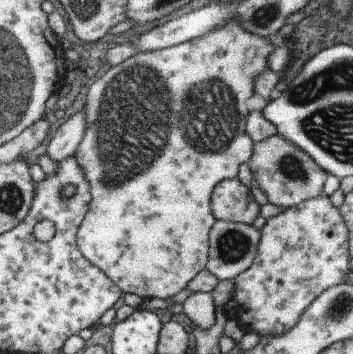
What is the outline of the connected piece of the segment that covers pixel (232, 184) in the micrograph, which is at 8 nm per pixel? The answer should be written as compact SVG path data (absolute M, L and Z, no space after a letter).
M237 177L223 179L221 182L218 182L211 191L210 200L211 214L216 220L251 225L253 224L253 220L260 214L260 206L257 205L253 197L251 197L249 187L240 183Z

